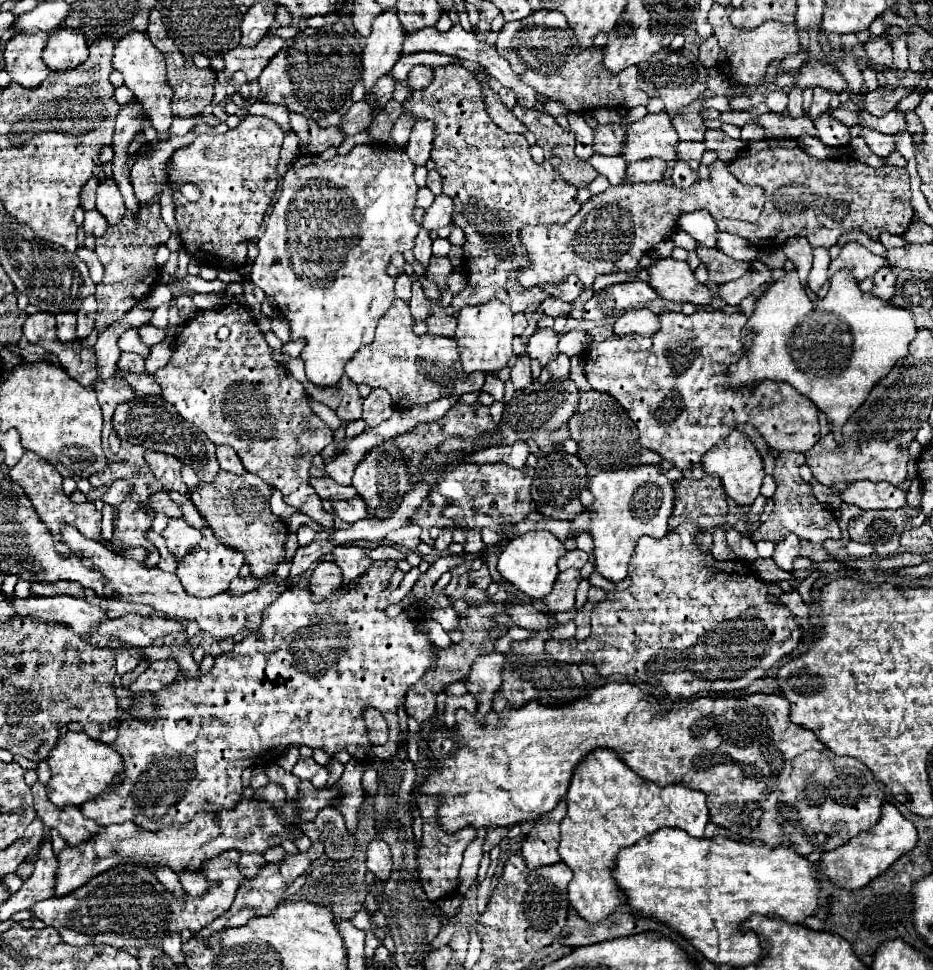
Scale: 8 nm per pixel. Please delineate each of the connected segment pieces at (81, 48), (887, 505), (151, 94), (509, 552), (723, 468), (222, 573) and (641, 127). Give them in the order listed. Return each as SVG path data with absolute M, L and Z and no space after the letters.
M56 27L48 33L48 41L42 53L44 63L52 71L74 69L88 59L88 43L82 29Z
M854 481L840 493L840 497L842 501L854 503L862 509L900 509L906 505L906 491L884 481Z
M132 29L126 33L114 47L114 69L118 69L124 77L124 85L136 95L136 99L142 103L144 113L150 117L152 127L162 135L160 139L166 141L166 131L172 123L172 111L170 111L170 99L172 91L166 81L166 63L162 51L150 41L148 33Z
M528 531L516 539L510 539L498 557L500 575L514 583L520 591L524 591L532 599L542 599L550 593L556 577L558 577L558 559L566 553L564 543L550 531Z
M732 431L726 441L718 447L714 447L706 457L702 459L704 471L714 473L720 477L722 487L728 497L732 497L738 505L752 505L754 499L760 493L762 479L764 479L764 467L762 467L762 457L758 455L756 447L750 443L750 439L742 431Z
M210 529L210 535L204 537L204 547L196 549L194 553L188 553L184 559L178 561L178 569L176 575L180 577L182 585L186 587L186 591L194 597L214 597L216 593L222 593L228 589L228 585L232 583L232 579L238 577L238 571L244 563L244 553L236 551L234 547L224 545L214 531Z
M666 111L648 113L644 119L634 121L626 129L626 149L622 149L624 159L638 161L648 157L660 157L664 161L678 161L678 133Z

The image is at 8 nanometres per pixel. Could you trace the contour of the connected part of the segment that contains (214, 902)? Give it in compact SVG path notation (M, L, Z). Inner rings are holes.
M230 849L204 861L200 871L208 881L208 891L200 897L192 897L188 893L178 897L158 881L152 869L126 863L92 877L86 885L64 897L38 901L38 905L32 905L32 913L48 927L54 927L70 945L82 947L106 943L126 949L152 947L154 941L162 941L166 935L182 933L184 929L196 933L230 909L236 889L244 879L238 869L238 857L240 853Z

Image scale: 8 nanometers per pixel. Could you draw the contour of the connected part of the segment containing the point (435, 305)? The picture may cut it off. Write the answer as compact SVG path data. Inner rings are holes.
M440 299L430 301L432 303L432 313L424 319L428 333L430 335L442 335L442 337L454 337L456 329L456 317L448 313L448 309L442 305Z

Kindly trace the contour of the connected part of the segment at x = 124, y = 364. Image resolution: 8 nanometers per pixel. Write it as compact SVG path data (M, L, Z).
M122 353L118 367L124 369L124 371L130 371L130 373L144 373L146 371L144 357L138 355L138 353Z

